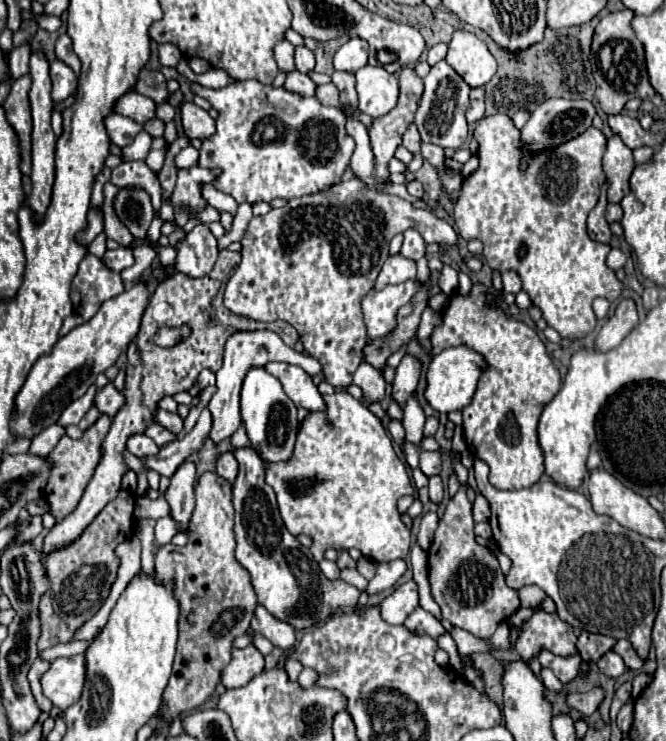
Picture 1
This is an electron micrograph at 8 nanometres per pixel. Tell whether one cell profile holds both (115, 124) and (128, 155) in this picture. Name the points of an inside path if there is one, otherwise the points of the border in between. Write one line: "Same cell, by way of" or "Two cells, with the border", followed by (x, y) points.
Two cells, with the border (122, 148), (130, 145), (133, 142), (134, 138), (143, 129)

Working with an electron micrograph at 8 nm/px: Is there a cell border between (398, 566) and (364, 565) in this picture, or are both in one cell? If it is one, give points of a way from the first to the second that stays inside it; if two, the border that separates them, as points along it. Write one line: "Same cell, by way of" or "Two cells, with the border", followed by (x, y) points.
Two cells, with the border (369, 581), (372, 580), (372, 578), (374, 578), (374, 576), (376, 575), (377, 563)

